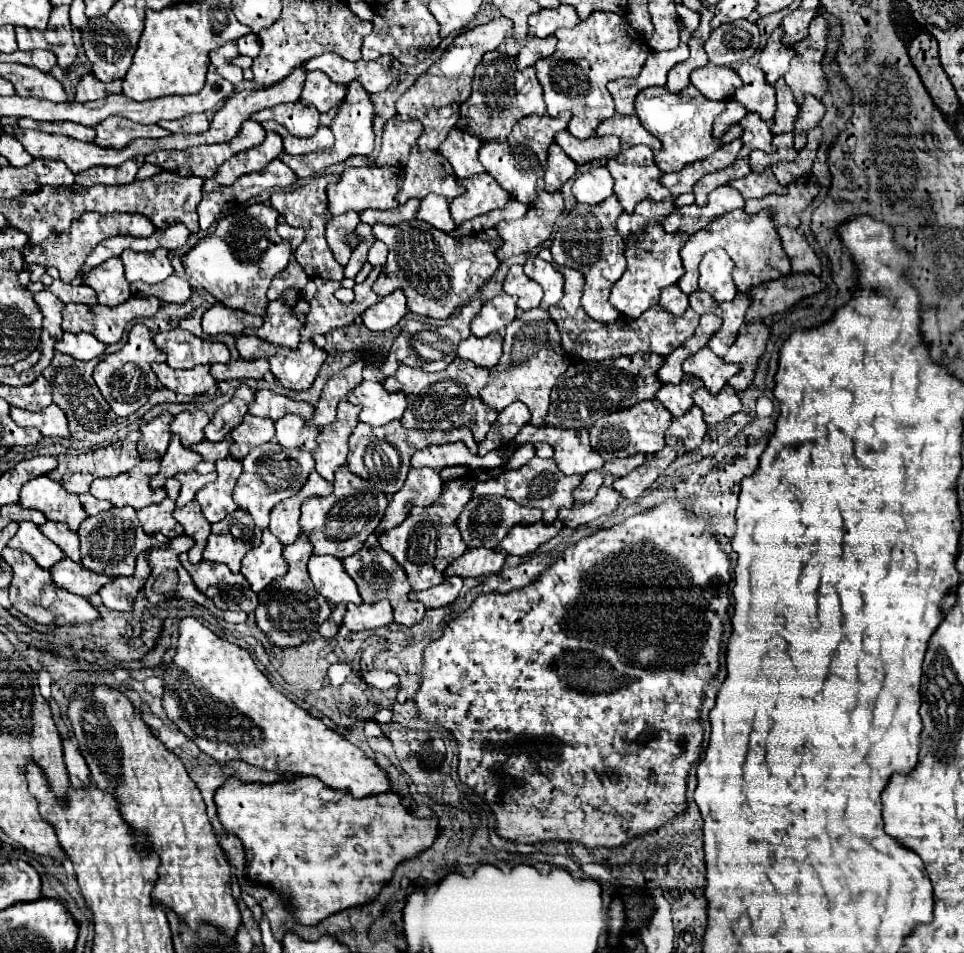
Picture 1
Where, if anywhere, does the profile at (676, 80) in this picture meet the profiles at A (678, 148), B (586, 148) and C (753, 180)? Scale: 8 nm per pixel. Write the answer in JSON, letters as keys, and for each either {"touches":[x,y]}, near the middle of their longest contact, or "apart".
{"A":{"touches":[678,91]},"B":"apart","C":"apart"}

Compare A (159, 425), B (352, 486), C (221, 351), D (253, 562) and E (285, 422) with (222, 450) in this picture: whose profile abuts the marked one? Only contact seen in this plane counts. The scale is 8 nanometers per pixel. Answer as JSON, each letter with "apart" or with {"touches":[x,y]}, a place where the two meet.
{"A":"apart","B":"apart","C":"apart","D":"apart","E":"apart"}

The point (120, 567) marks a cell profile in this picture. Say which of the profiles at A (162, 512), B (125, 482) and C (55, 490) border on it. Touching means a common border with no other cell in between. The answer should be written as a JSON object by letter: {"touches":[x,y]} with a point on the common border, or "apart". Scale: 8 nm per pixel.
{"A":{"touches":[149,532]},"B":{"touches":[125,506]},"C":{"touches":[80,523]}}

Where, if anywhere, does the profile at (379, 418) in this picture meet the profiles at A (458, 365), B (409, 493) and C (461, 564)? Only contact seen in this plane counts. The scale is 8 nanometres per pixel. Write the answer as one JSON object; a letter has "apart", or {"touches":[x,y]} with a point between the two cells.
{"A":{"touches":[396,391]},"B":"apart","C":"apart"}

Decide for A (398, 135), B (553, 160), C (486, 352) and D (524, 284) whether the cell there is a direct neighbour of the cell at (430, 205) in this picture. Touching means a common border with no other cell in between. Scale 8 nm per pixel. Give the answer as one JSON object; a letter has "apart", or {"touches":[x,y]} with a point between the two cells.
{"A":"apart","B":"apart","C":"apart","D":"apart"}

